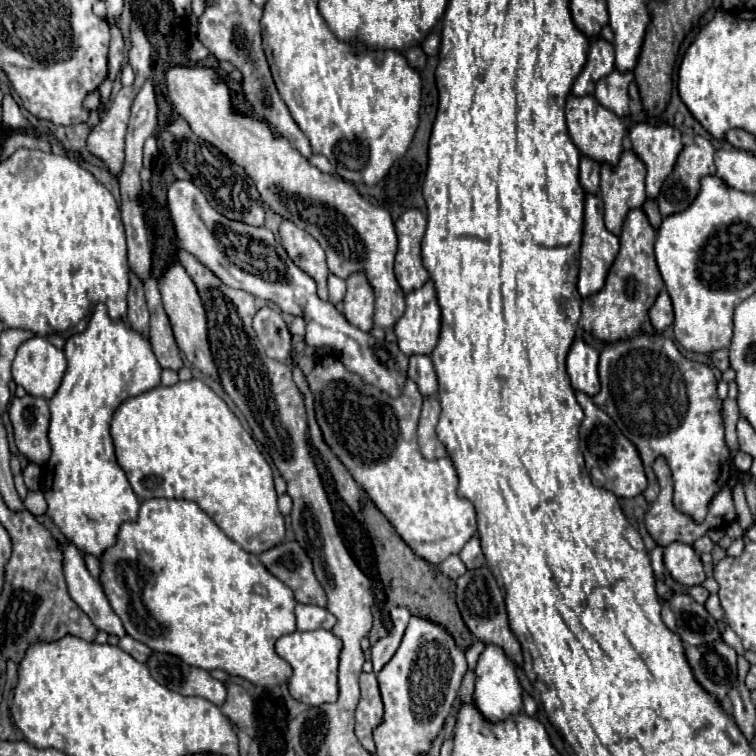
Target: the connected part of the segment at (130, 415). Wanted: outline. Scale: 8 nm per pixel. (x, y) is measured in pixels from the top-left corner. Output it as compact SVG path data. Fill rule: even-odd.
M202 380L178 382L174 386L158 386L140 396L128 398L114 412L110 434L118 464L126 472L140 500L152 498L184 498L196 502L242 550L260 556L278 546L286 536L286 522L276 504L272 470L260 454L252 436L242 428L240 420L228 404Z

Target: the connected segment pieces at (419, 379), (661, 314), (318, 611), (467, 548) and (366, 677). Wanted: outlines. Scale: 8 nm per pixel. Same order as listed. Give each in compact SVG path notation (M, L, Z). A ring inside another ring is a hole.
M414 354L414 356L410 356L408 376L412 376L412 380L416 380L420 392L424 396L434 396L436 394L436 390L438 390L436 370L434 370L434 364L432 364L428 354Z
M662 290L662 292L658 294L658 298L656 298L654 306L650 308L648 316L650 316L652 326L654 326L658 332L662 332L666 326L672 324L672 320L674 320L672 302L670 302L670 296L666 294L666 290Z
M298 604L296 606L296 628L298 630L332 630L336 624L336 618L320 606L314 604Z
M472 536L472 538L464 544L464 548L460 550L458 556L464 560L464 564L466 564L468 568L480 568L480 564L486 562L478 536Z
M362 674L360 676L360 702L356 706L356 728L354 730L356 730L360 744L370 754L376 752L372 732L376 726L382 724L382 718L384 718L384 702L380 696L376 674Z

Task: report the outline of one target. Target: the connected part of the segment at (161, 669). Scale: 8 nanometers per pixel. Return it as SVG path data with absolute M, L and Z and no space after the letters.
M152 654L148 668L156 682L182 694L182 696L200 696L216 706L226 702L226 686L220 680L214 680L206 670L184 664L172 654Z

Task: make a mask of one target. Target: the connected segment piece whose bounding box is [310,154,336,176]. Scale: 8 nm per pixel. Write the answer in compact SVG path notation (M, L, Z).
M314 154L312 158L310 158L310 164L312 166L316 166L320 172L324 172L324 174L332 174L332 176L336 176L336 168L324 158L324 156L320 156L320 154Z

